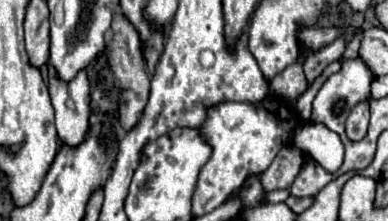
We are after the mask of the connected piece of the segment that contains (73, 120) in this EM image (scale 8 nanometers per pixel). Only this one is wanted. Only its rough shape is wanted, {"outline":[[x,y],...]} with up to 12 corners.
{"outline":[[48,65],[58,137],[78,147],[90,131],[92,85],[86,69],[72,81]]}

